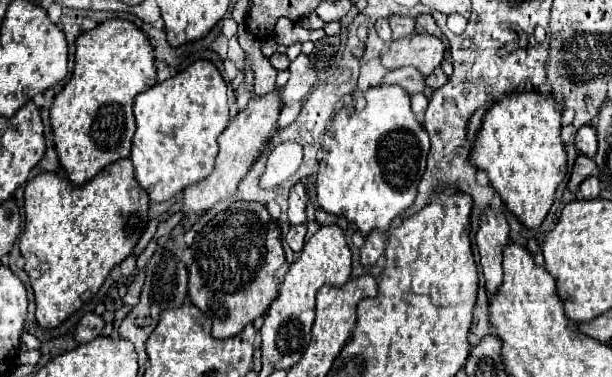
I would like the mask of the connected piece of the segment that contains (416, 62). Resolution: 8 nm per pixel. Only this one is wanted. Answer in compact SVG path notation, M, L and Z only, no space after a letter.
M412 34L400 40L394 40L388 52L382 56L382 66L386 70L396 70L404 66L414 66L424 74L430 74L440 66L444 58L442 40L428 34Z

